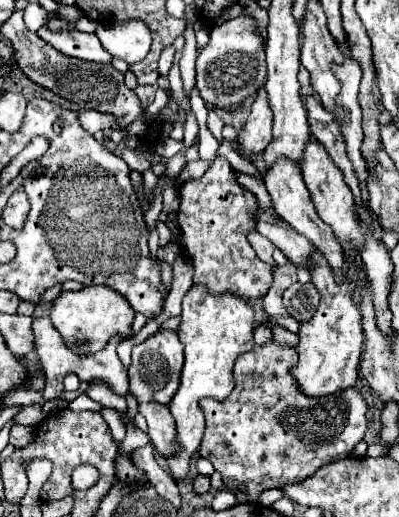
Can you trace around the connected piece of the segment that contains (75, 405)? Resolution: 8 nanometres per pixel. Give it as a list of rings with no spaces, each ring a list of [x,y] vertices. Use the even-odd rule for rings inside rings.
[[[83,393],[71,401],[68,405],[68,408],[75,412],[92,411],[100,413],[100,411],[103,409],[103,406],[93,401],[85,393]]]

